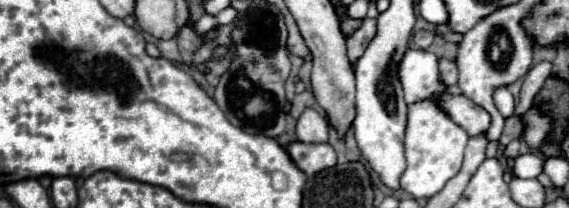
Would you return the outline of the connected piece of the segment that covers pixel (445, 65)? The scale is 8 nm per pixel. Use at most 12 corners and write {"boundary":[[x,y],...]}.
{"boundary":[[440,59],[442,83],[458,83],[456,61]]}

